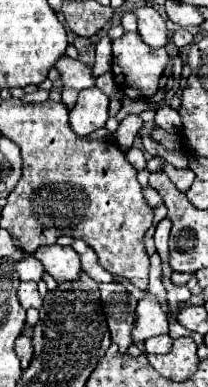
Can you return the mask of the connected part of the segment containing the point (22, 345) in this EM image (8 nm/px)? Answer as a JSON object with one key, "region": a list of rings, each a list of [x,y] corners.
{"region":[[[20,335],[18,341],[16,341],[16,355],[20,359],[20,365],[22,369],[26,369],[26,365],[30,363],[30,357],[34,355],[34,349],[32,349],[32,341],[28,335]]]}

